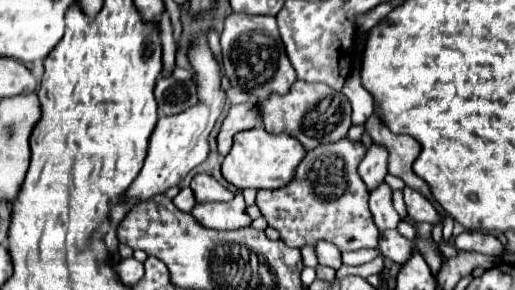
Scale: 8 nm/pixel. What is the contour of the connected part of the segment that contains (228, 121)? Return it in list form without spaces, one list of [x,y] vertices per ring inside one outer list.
[[[244,103],[244,105],[232,105],[222,127],[220,127],[220,133],[216,137],[218,141],[218,153],[220,155],[228,155],[230,147],[232,147],[232,137],[240,131],[246,131],[246,129],[252,129],[256,123],[258,123],[258,109]]]

